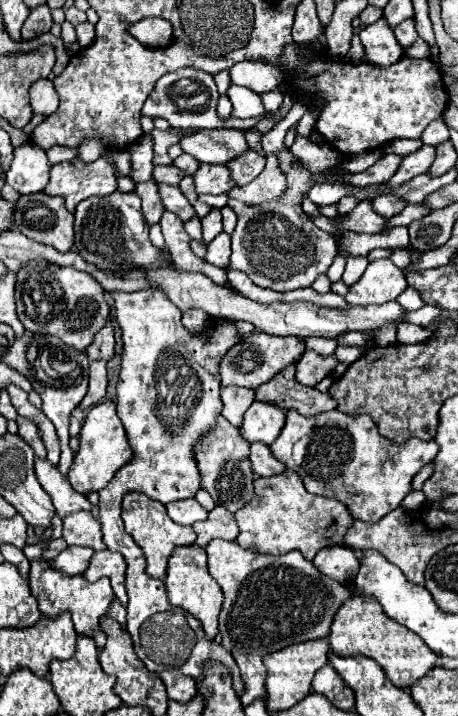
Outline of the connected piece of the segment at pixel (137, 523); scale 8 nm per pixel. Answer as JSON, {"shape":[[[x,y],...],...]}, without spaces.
{"shape":[[[130,492],[130,494],[124,496],[124,502],[122,502],[122,520],[124,520],[126,532],[144,550],[148,576],[152,576],[156,580],[164,580],[168,558],[172,556],[174,548],[178,548],[178,546],[194,546],[196,544],[194,542],[196,540],[196,532],[192,530],[192,526],[176,526],[170,520],[170,516],[166,514],[166,508],[160,502],[150,500],[148,496],[144,496],[140,492]]]}

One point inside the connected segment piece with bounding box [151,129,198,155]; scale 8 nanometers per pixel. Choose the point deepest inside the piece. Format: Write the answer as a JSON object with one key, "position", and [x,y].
{"position":[162,140]}

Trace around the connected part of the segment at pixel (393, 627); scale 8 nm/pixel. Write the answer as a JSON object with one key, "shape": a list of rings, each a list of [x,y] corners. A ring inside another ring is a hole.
{"shape":[[[354,592],[352,598],[346,600],[340,612],[334,616],[328,642],[330,642],[332,652],[338,656],[362,654],[376,660],[386,672],[386,676],[390,678],[390,682],[402,690],[410,688],[412,684],[416,684],[416,680],[424,678],[426,672],[432,670],[438,660],[438,656],[414,632],[408,632],[408,628],[384,616],[376,600],[366,600],[358,596],[358,592]]]}

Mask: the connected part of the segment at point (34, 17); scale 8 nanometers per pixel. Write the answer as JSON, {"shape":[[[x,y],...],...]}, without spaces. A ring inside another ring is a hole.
{"shape":[[[42,4],[40,8],[30,10],[24,26],[22,26],[22,38],[30,40],[42,32],[48,32],[52,28],[52,16],[50,16],[50,8],[46,4]]]}

